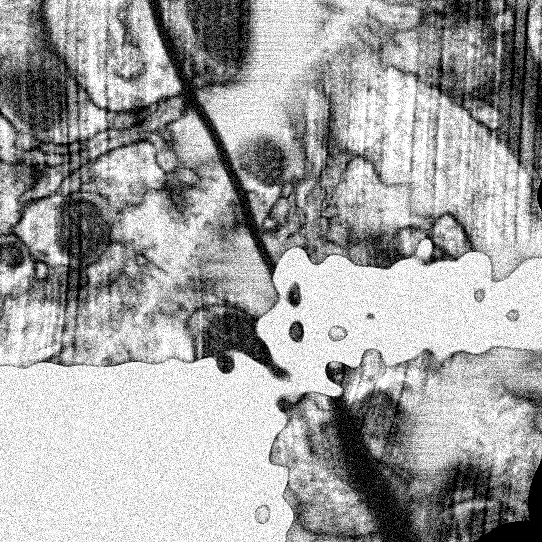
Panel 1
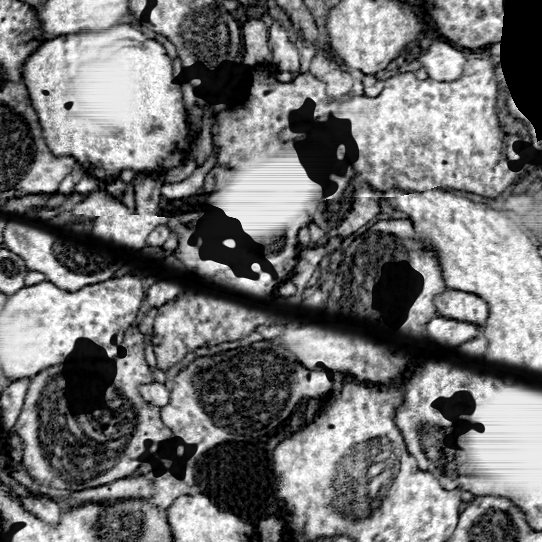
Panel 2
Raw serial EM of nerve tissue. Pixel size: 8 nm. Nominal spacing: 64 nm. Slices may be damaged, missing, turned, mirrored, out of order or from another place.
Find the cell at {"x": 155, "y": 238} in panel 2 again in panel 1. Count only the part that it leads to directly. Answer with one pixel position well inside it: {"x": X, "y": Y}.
{"x": 166, "y": 155}

